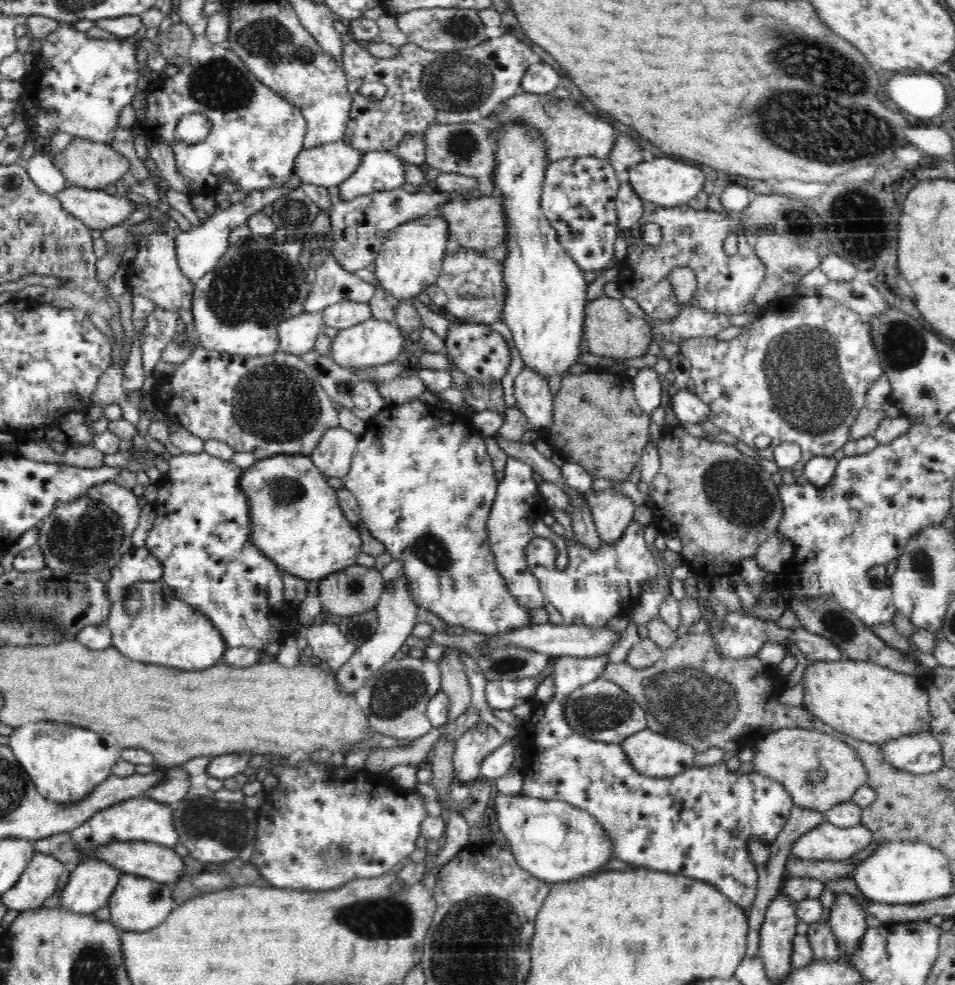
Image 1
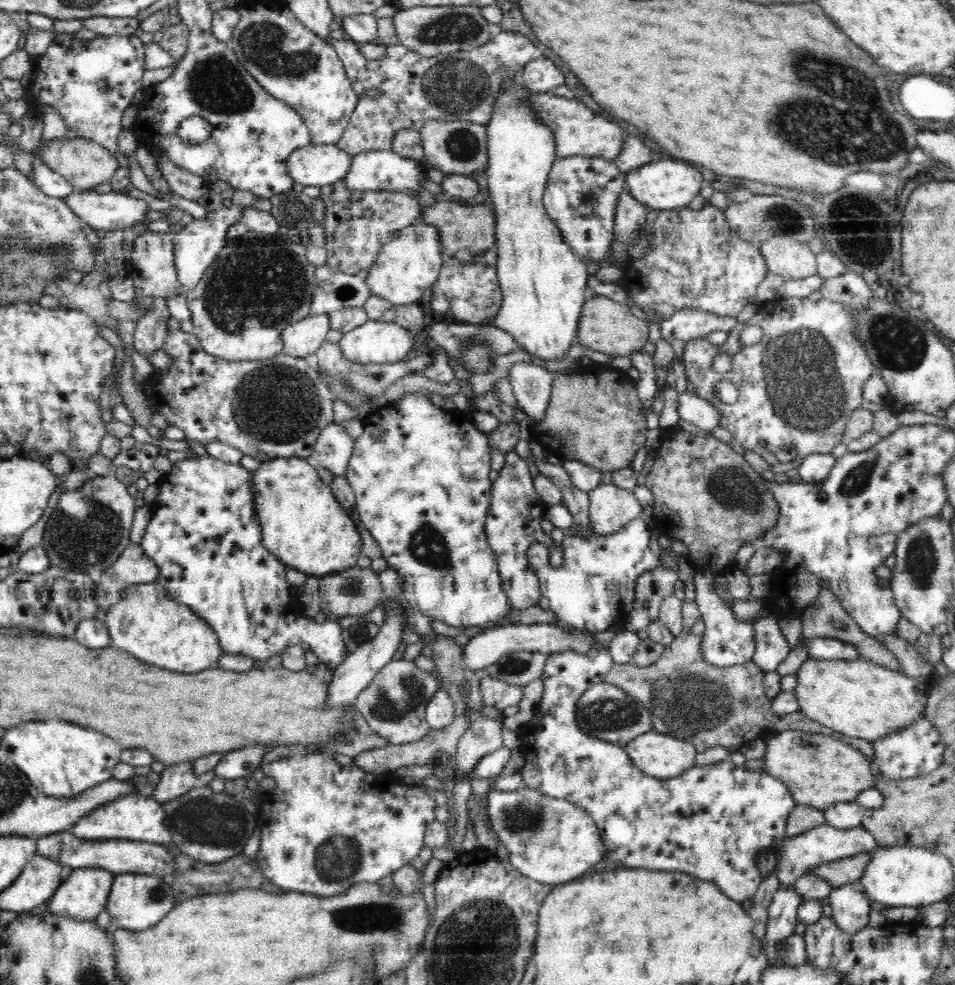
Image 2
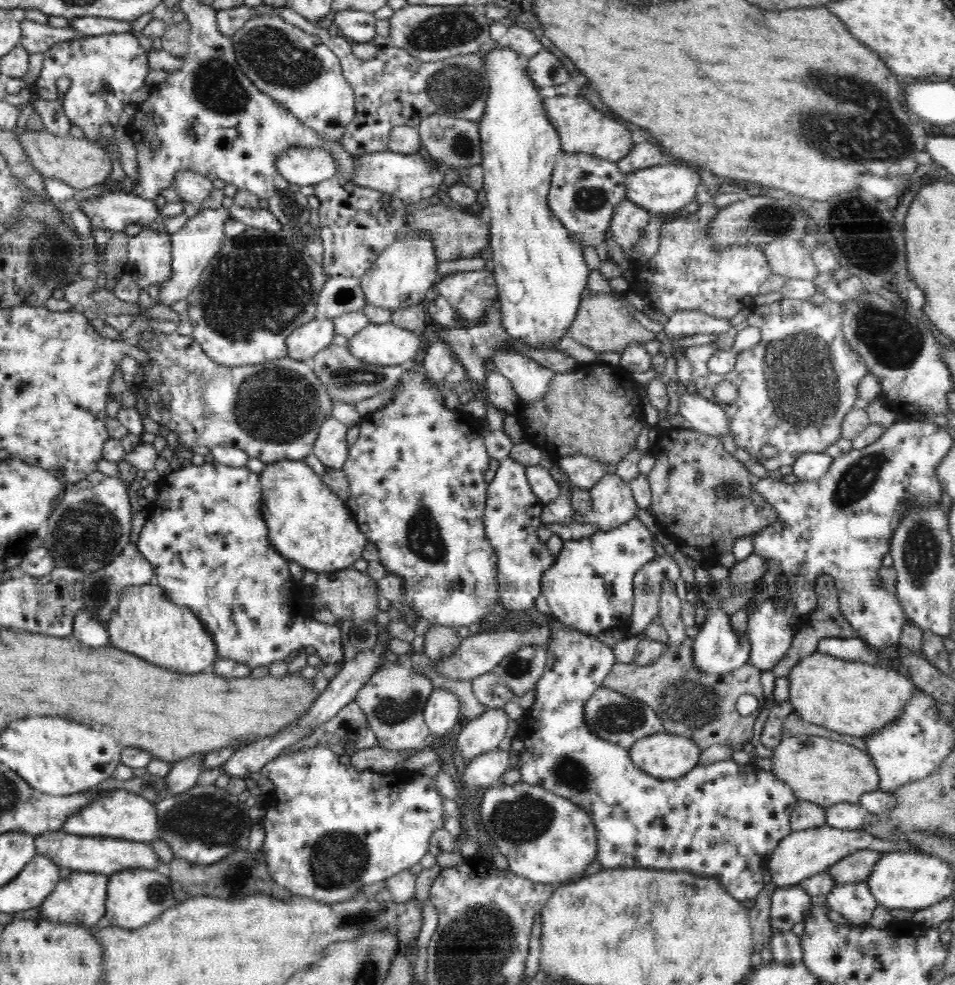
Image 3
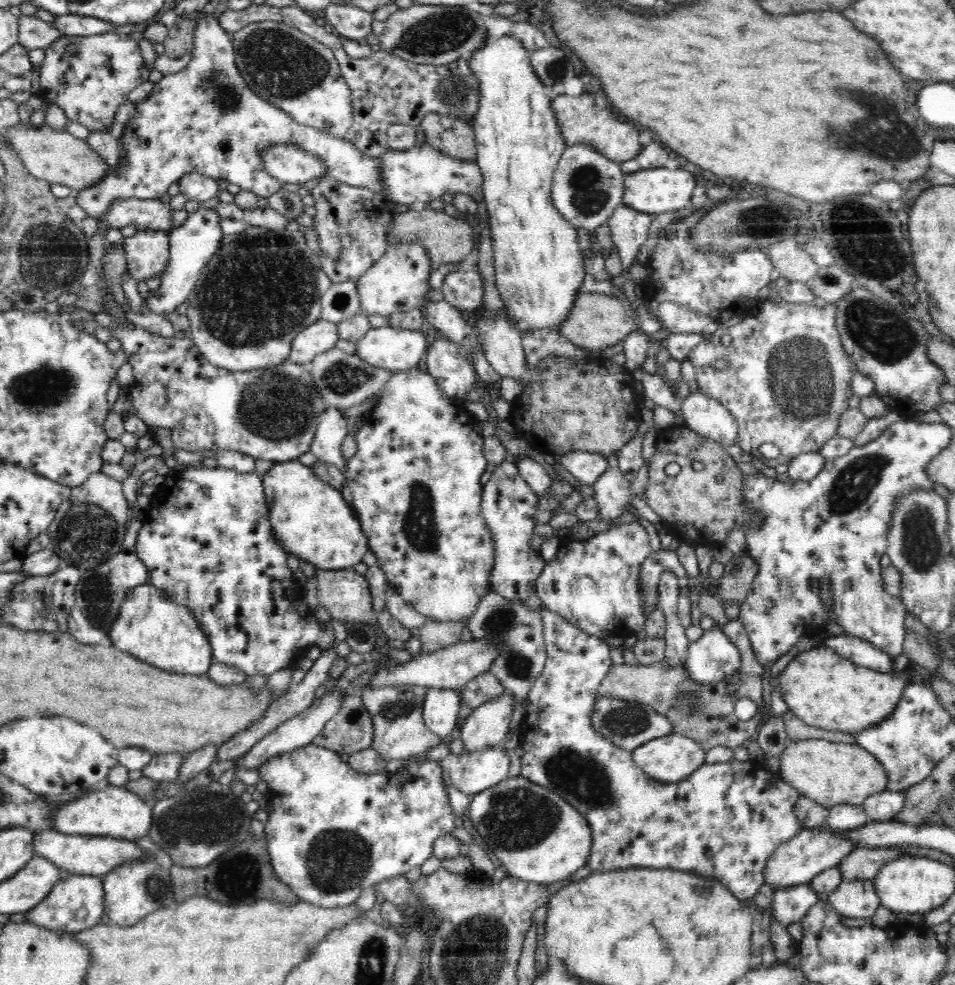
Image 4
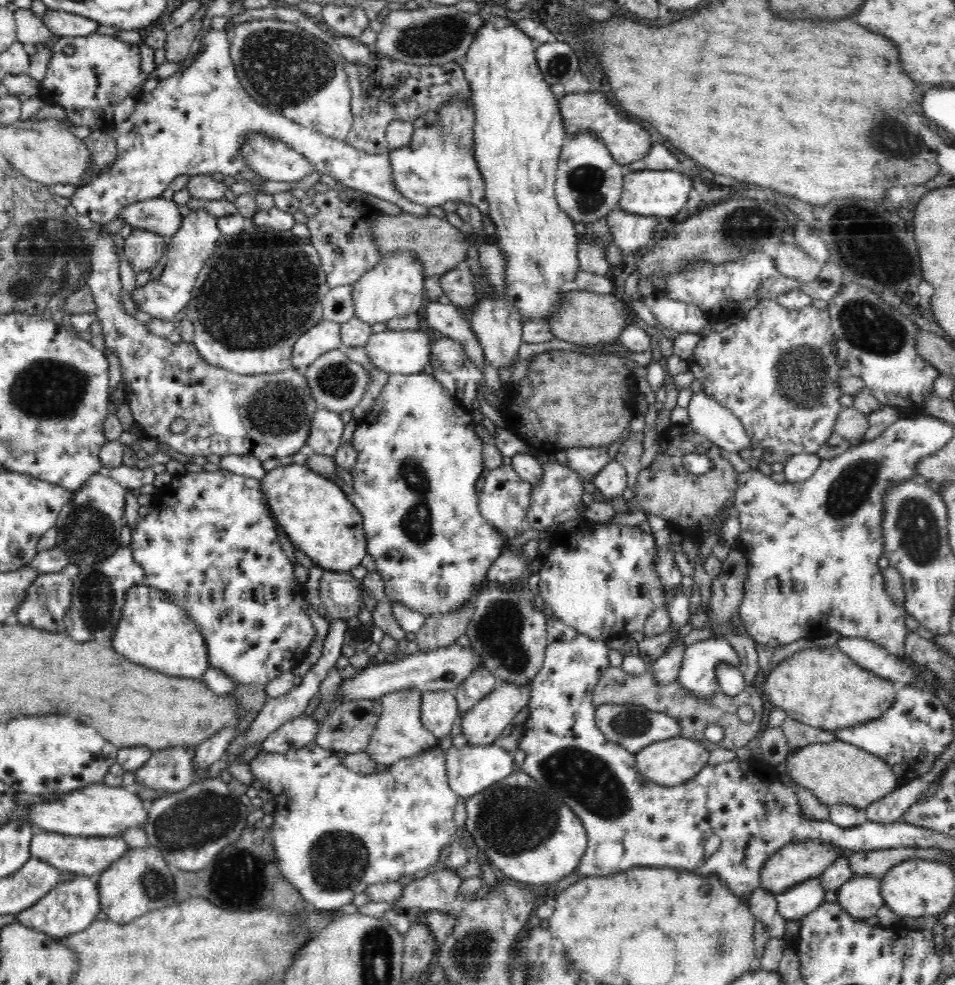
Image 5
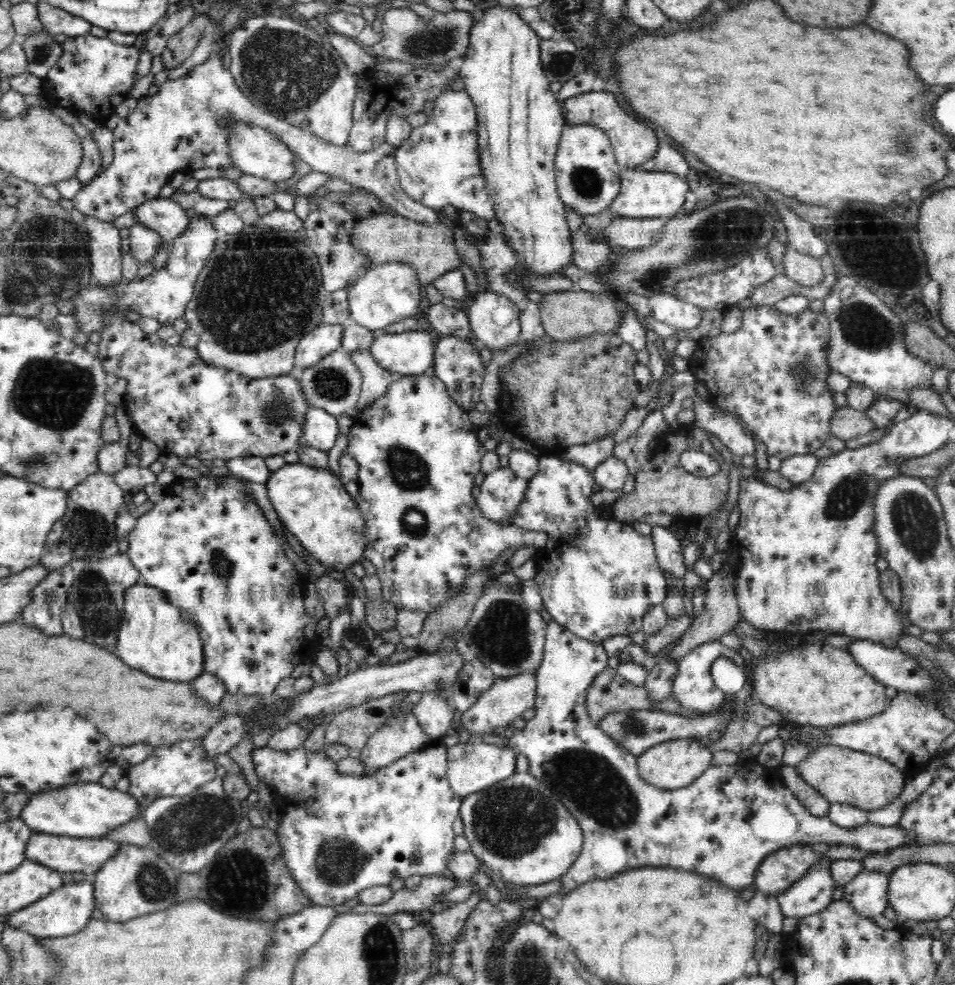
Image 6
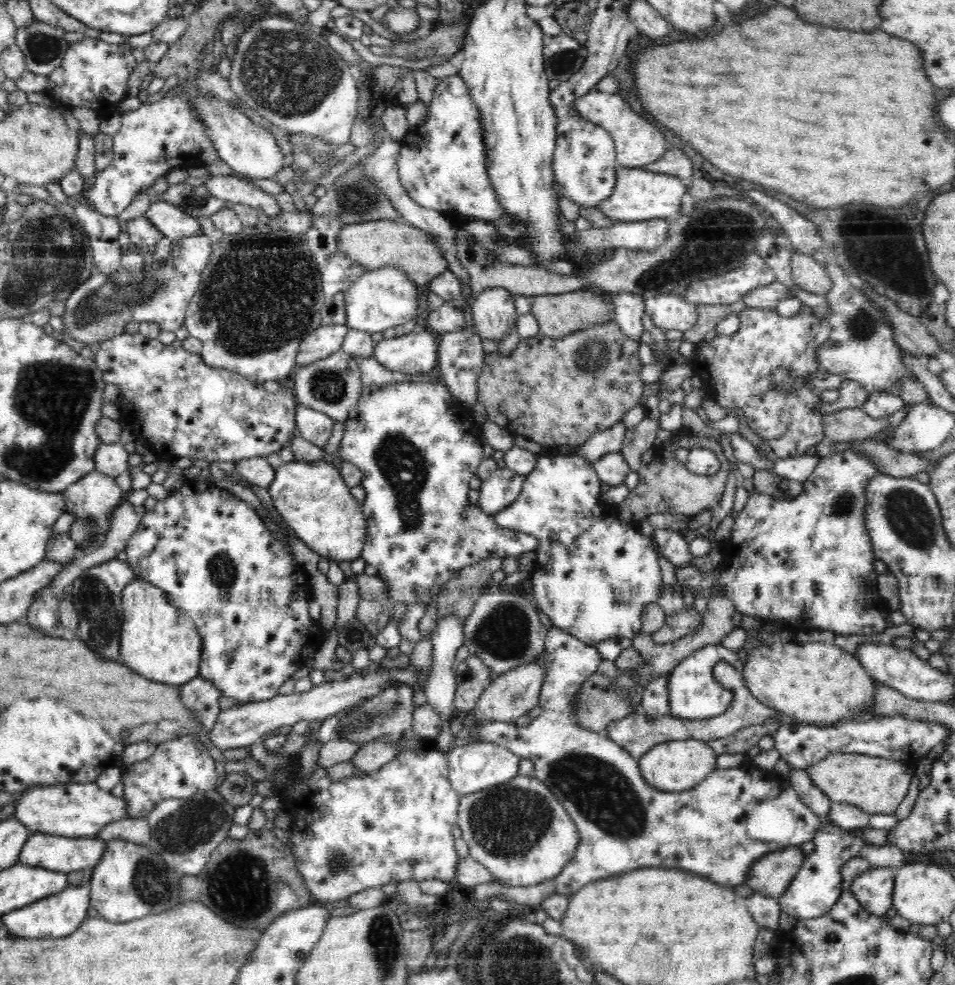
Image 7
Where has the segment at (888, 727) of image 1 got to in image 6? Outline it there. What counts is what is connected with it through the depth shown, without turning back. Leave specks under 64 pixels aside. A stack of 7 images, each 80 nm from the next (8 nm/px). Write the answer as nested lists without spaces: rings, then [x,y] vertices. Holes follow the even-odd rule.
[[[825,641],[755,659],[748,675],[754,683],[753,695],[764,708],[778,710],[785,721],[802,726],[822,728],[863,721],[881,713],[892,700],[890,690],[864,671],[852,654]]]

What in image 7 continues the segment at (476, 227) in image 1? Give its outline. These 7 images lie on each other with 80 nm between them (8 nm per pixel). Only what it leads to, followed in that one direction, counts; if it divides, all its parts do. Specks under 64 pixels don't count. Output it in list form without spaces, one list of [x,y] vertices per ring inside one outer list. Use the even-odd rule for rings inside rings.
[[[404,220],[371,221],[350,224],[338,231],[337,249],[367,271],[394,266],[406,272],[416,285],[430,283],[447,269],[443,250],[435,245],[431,236]]]

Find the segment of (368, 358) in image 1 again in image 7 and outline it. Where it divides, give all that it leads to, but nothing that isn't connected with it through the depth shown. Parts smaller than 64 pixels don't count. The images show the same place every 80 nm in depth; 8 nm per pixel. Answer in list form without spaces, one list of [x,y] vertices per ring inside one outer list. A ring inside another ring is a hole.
[[[413,330],[396,338],[382,338],[375,344],[373,356],[388,370],[417,379],[423,373],[437,372],[438,346],[431,330]]]

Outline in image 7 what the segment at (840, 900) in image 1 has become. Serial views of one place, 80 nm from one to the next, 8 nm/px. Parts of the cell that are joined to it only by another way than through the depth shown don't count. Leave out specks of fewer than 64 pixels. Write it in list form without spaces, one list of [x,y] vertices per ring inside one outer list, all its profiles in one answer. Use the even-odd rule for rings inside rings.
[[[871,867],[853,880],[850,891],[869,913],[883,915],[893,907],[895,870]]]

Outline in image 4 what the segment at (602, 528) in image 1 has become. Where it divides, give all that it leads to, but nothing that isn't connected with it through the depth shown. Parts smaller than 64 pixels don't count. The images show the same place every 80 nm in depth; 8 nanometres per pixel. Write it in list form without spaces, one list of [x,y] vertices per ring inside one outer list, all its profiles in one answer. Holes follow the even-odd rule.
[[[608,467],[593,484],[594,499],[600,507],[598,518],[610,520],[626,514],[625,506],[629,505],[632,496],[630,482],[618,467]]]

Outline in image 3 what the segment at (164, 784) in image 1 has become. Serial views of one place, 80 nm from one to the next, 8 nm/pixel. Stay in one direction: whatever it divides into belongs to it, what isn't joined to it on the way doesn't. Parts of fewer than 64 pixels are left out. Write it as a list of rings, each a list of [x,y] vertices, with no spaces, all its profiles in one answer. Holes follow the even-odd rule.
[[[194,754],[192,758],[176,762],[173,770],[165,777],[168,794],[178,794],[196,785],[198,776],[204,770],[204,754]]]

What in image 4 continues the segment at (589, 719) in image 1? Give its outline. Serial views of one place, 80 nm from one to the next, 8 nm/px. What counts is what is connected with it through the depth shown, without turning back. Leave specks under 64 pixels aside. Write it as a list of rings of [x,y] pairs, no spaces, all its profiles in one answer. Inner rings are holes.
[[[600,698],[594,704],[592,710],[592,726],[604,738],[612,741],[612,744],[623,747],[624,750],[632,751],[654,738],[662,738],[674,733],[672,723],[662,714],[658,714],[651,706],[637,701],[626,701],[616,698]]]

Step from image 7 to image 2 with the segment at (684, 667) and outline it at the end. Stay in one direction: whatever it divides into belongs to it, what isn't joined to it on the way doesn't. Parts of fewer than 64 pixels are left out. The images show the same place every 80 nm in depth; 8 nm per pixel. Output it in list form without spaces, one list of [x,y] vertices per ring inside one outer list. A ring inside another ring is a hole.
[[[697,571],[693,575],[693,582],[695,584],[695,601],[699,606],[701,619],[706,625],[706,630],[702,634],[702,648],[700,648],[702,659],[708,665],[724,669],[751,662],[756,650],[756,641],[754,641],[754,622],[740,622],[736,619],[731,604],[721,599],[716,593],[715,577],[716,575],[710,571]]]

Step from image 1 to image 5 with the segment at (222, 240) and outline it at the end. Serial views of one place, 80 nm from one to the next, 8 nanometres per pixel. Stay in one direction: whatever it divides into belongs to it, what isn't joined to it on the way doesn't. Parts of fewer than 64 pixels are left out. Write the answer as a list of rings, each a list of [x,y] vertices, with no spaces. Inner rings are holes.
[[[193,210],[189,216],[183,218],[180,229],[170,240],[171,247],[166,252],[165,267],[160,278],[150,280],[142,287],[136,286],[128,297],[135,302],[137,308],[153,318],[174,320],[174,316],[192,299],[192,292],[200,271],[204,268],[206,260],[216,250],[220,237],[221,231],[217,218],[210,215],[209,211]]]

